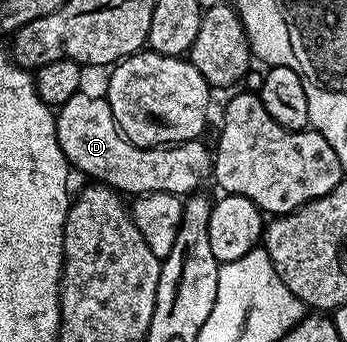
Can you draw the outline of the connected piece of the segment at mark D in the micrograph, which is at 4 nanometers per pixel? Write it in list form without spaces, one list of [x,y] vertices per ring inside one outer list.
[[[81,91],[69,99],[69,103],[58,106],[55,113],[55,134],[57,143],[61,143],[61,151],[65,155],[68,166],[85,176],[91,177],[92,182],[102,183],[120,194],[142,195],[145,193],[174,193],[176,195],[190,195],[204,188],[213,173],[213,153],[202,144],[202,140],[183,141],[179,145],[164,145],[153,149],[146,149],[135,145],[129,138],[124,137],[113,119],[113,111],[109,107],[106,96],[90,97],[87,91]]]

